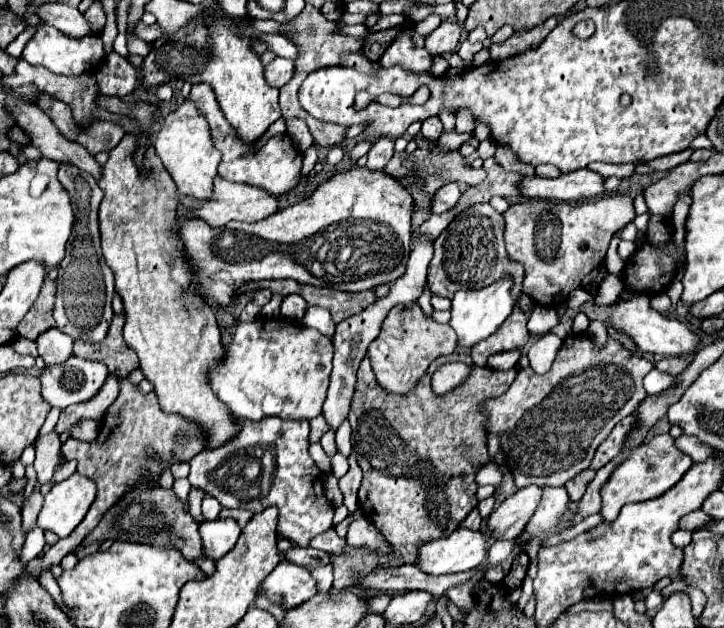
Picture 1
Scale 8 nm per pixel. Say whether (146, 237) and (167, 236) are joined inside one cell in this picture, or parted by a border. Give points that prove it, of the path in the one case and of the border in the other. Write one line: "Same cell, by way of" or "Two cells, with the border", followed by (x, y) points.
Same cell, by way of (157, 241)

